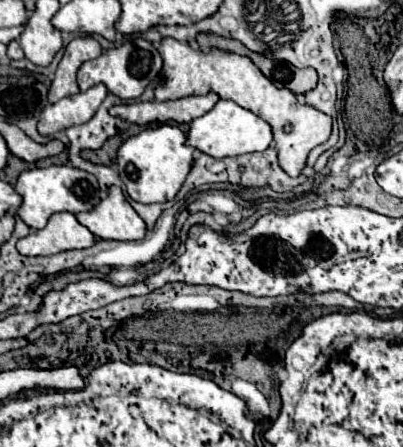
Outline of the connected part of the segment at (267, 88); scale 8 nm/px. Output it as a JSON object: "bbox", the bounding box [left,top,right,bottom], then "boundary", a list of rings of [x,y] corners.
{"bbox":[155,38,331,178],"boundary":[[[165,38],[159,46],[159,54],[163,58],[163,70],[155,86],[155,100],[177,100],[193,94],[215,92],[221,98],[233,100],[235,104],[251,110],[271,126],[275,148],[279,152],[279,166],[293,178],[305,168],[307,154],[315,146],[327,142],[331,134],[331,116],[309,104],[299,104],[291,90],[275,88],[273,82],[245,56],[225,50],[209,50],[205,54],[175,38]]]}

